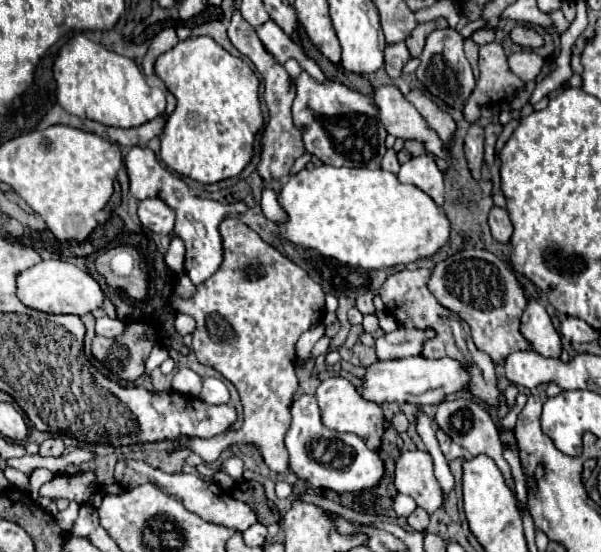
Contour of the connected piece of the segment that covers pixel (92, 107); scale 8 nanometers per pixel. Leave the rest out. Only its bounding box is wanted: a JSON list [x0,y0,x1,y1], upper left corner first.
[53,34,167,128]

